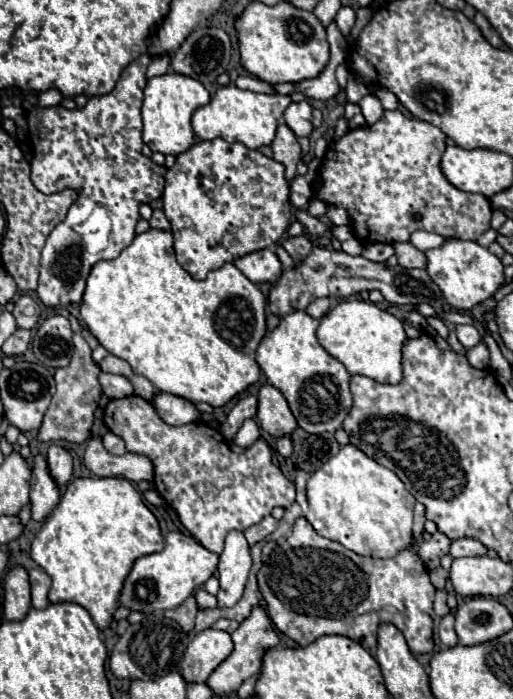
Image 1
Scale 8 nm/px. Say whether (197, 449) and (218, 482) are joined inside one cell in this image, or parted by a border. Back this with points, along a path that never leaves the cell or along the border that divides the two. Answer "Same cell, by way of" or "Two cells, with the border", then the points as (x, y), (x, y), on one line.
Same cell, by way of (209, 465)

